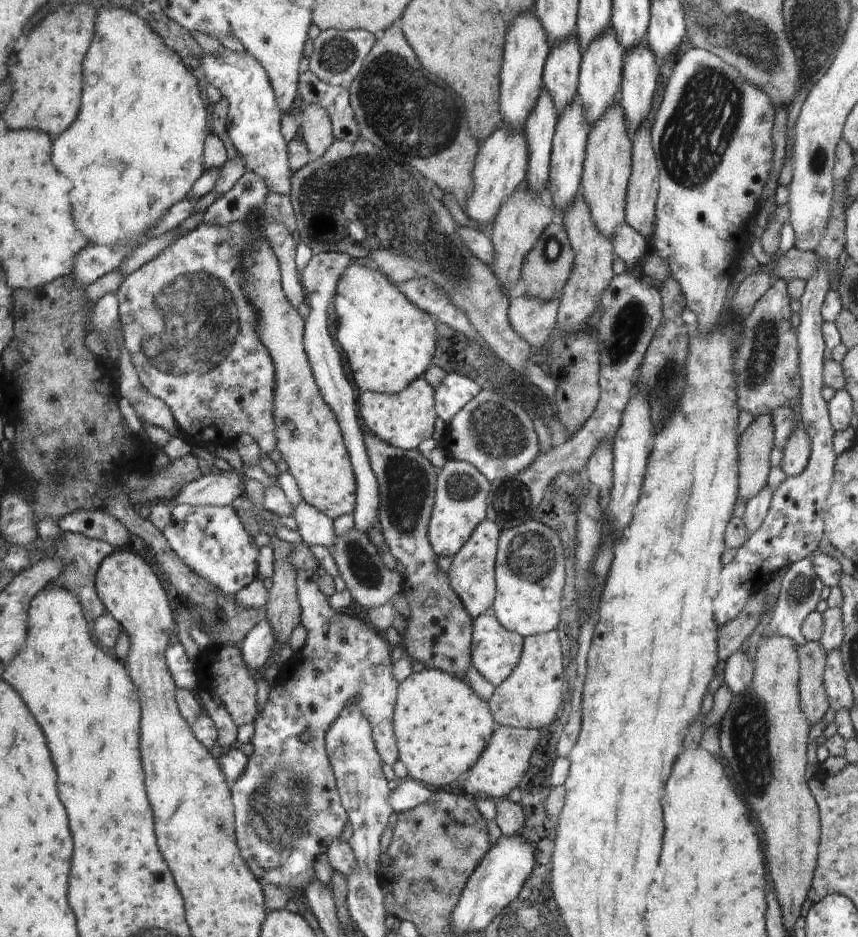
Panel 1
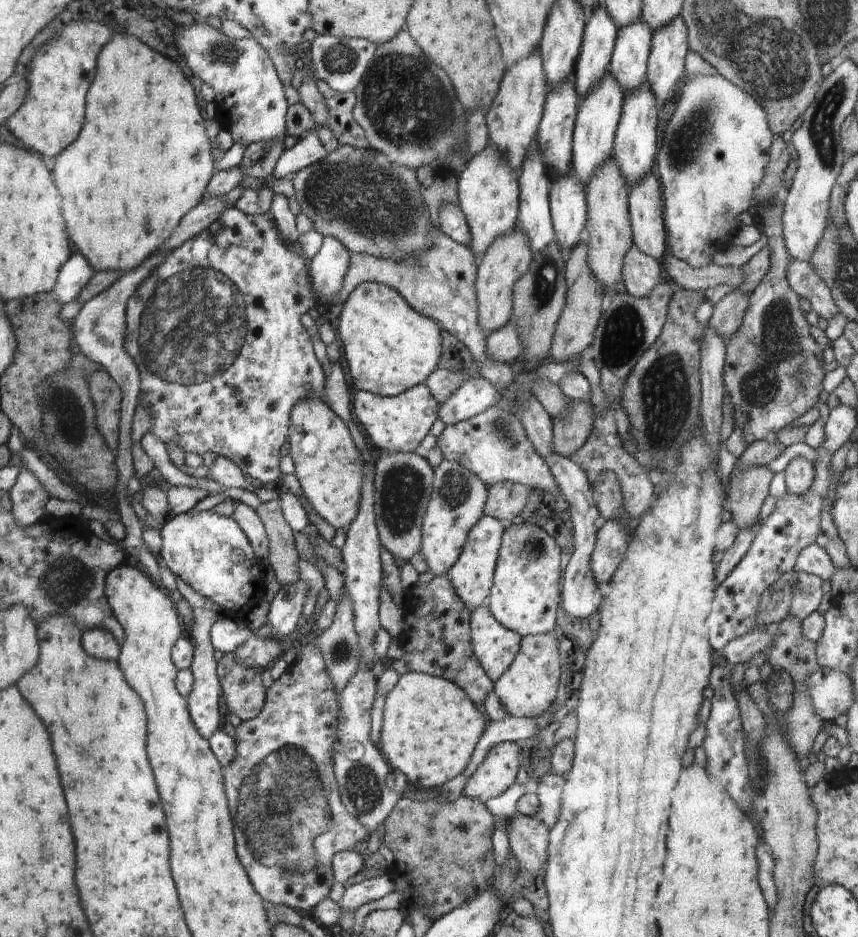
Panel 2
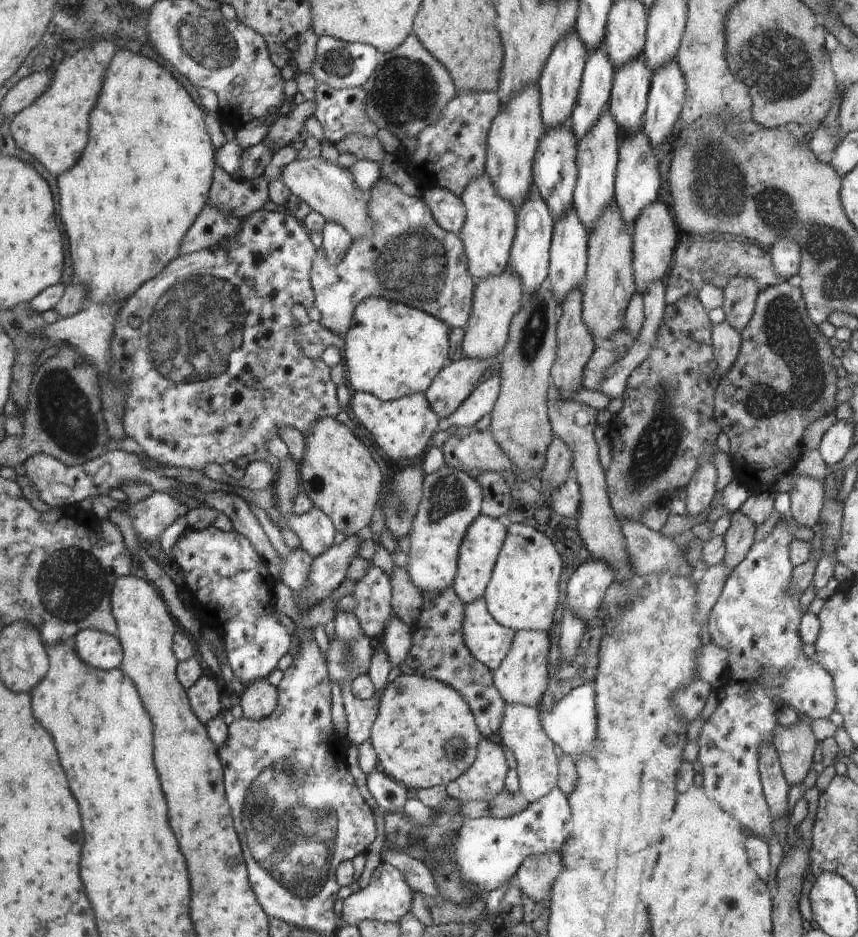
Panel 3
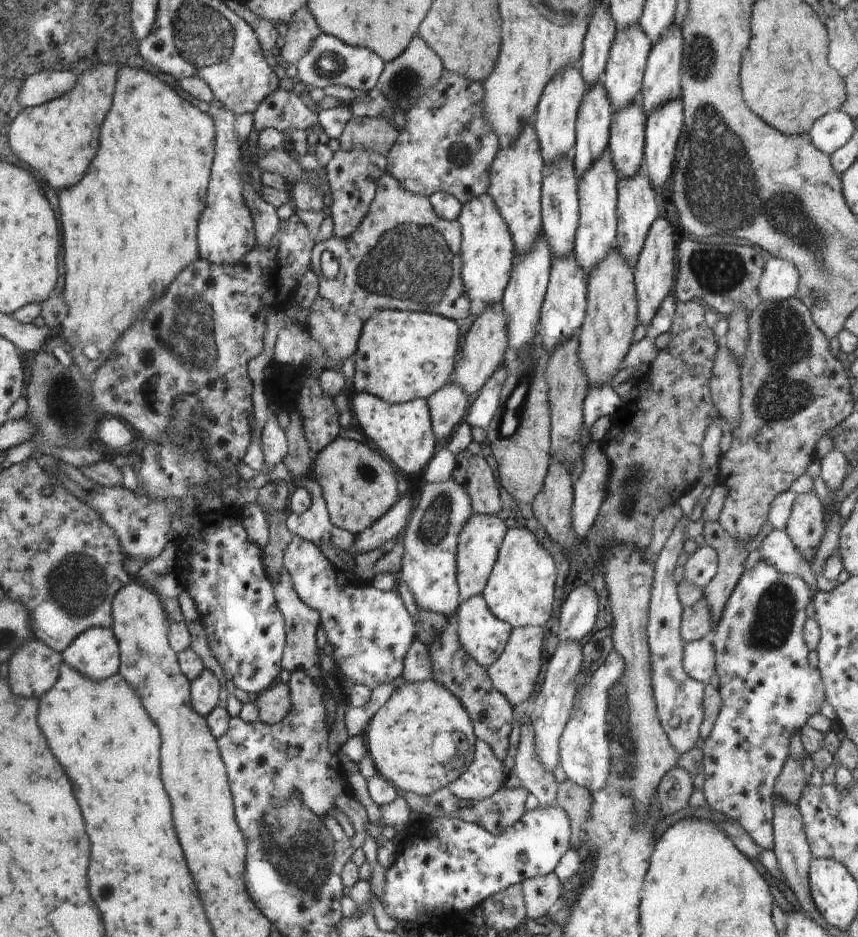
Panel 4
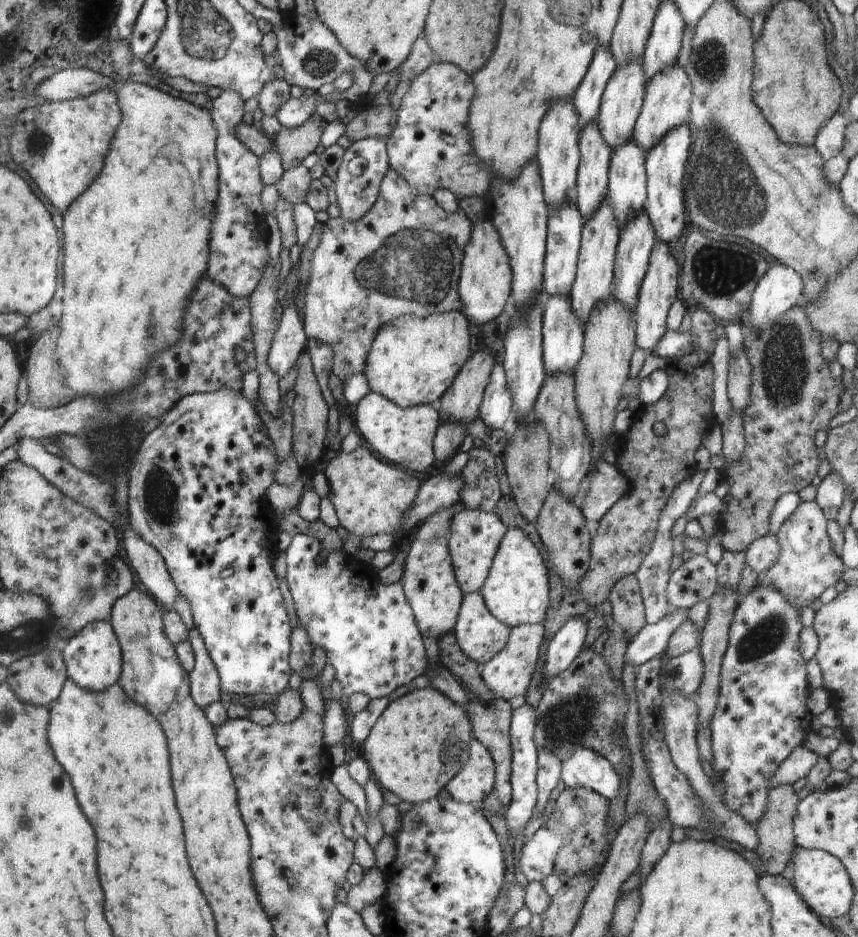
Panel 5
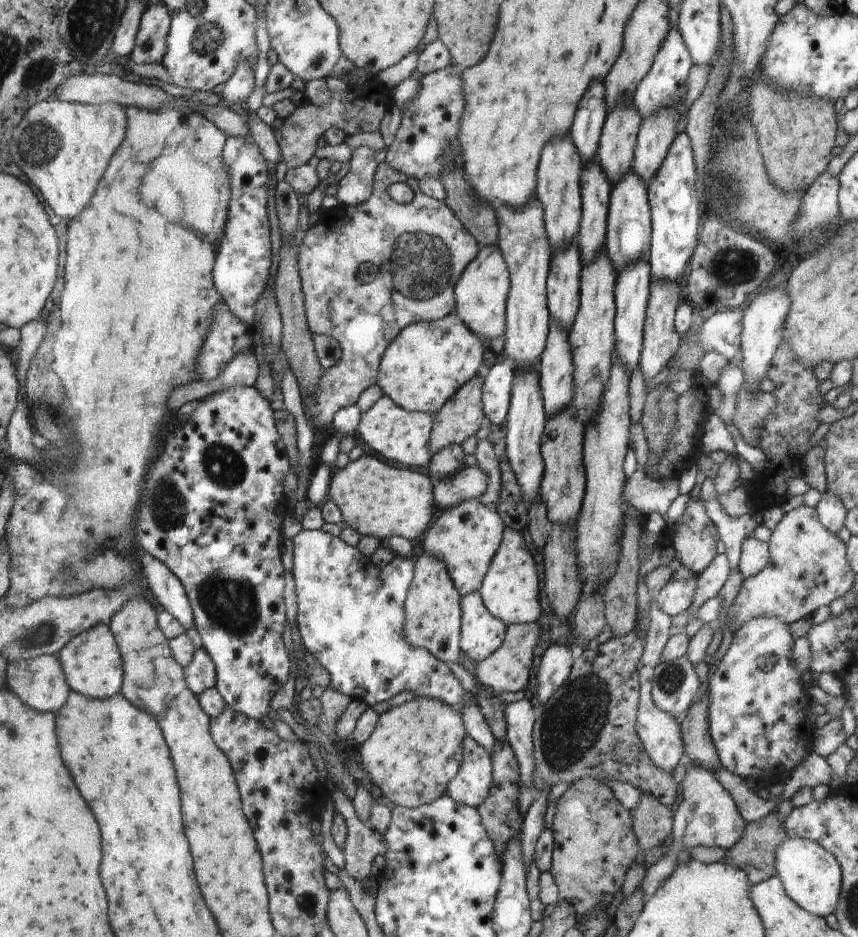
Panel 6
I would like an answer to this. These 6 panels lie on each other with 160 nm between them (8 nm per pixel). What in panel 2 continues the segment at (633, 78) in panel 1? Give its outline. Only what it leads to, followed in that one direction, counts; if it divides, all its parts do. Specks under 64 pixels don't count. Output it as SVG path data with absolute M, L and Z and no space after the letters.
M647 80L646 84L626 93L622 114L615 130L614 156L630 185L638 185L644 177L650 176L652 160L656 158L656 138L658 138L656 134L656 128L658 128L656 97L648 86Z

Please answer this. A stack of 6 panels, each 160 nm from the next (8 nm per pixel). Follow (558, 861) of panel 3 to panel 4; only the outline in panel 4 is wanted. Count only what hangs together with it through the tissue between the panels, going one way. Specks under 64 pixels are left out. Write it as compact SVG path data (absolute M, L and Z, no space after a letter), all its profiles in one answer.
M556 873L544 876L533 876L521 882L525 900L525 911L527 918L535 919L546 917L550 907L561 898L563 884L560 883Z

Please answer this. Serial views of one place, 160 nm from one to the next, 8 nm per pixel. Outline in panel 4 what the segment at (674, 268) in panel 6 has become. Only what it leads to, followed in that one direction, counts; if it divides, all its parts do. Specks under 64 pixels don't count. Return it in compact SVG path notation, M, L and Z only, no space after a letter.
M682 96L660 105L647 117L646 154L642 160L645 173L655 188L662 188L672 174L672 162L680 130L684 126Z

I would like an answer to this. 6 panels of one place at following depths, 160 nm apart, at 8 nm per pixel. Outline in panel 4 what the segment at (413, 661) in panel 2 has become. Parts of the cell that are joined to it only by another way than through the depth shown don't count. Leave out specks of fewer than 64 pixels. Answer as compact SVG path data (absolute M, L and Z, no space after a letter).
M458 610L447 616L446 624L437 635L430 647L429 657L431 661L431 679L444 685L452 694L459 698L466 709L470 712L472 722L475 723L475 733L480 740L487 742L501 761L504 761L507 755L508 737L514 724L512 715L512 702L496 688L490 680L487 669L464 650L462 643L459 641L458 633Z

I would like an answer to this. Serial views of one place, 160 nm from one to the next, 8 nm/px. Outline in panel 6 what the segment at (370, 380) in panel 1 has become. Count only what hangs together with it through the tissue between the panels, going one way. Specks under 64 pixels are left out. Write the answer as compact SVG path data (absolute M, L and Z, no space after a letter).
M455 313L439 321L418 321L404 329L387 350L377 384L403 410L436 414L474 379L482 354L480 340Z

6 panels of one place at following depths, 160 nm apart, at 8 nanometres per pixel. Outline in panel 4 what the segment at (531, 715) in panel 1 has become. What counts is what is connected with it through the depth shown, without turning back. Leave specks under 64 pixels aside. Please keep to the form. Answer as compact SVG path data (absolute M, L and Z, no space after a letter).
M532 625L516 627L510 634L510 640L506 644L504 652L500 658L487 667L487 673L490 675L490 680L496 688L512 702L512 706L526 702L534 690L538 672L540 672L540 658L542 658L542 636L543 627L534 628Z

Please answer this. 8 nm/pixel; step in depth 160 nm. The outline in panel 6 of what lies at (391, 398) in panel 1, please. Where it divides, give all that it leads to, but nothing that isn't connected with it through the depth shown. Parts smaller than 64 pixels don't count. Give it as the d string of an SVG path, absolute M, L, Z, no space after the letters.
M384 395L361 416L356 435L360 434L360 438L372 449L372 453L395 465L408 466L408 469L428 467L431 431L434 429L430 414L403 410L394 400Z

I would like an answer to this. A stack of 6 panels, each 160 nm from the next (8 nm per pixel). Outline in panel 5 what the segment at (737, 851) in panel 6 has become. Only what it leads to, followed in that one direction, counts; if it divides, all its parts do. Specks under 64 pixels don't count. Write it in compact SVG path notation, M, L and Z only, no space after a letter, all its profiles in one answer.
M783 784L770 788L770 800L768 810L763 816L763 820L755 828L759 838L759 845L754 850L760 856L760 864L764 872L768 875L780 875L787 868L793 850L797 844L794 833L794 820L797 813L798 804L797 792L794 792L792 785Z

